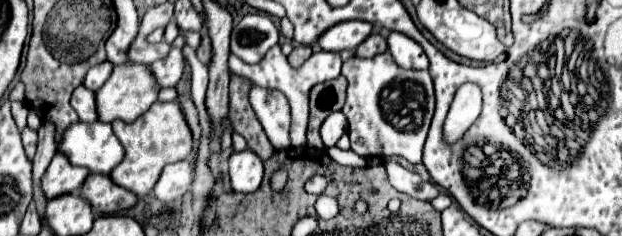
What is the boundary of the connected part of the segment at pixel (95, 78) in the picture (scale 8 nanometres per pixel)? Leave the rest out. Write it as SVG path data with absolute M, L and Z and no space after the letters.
M101 62L101 64L93 66L93 68L89 68L83 84L85 84L89 90L95 92L95 90L99 90L99 88L105 84L105 80L111 76L111 72L113 72L113 64L111 64L111 62Z

